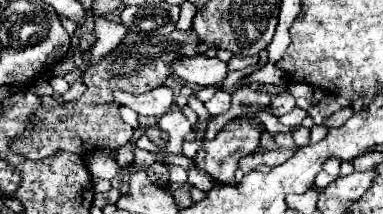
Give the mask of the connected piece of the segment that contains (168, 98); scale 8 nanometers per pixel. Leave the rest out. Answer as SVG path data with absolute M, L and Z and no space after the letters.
M166 85L138 95L138 97L130 97L130 93L114 93L118 103L126 103L130 109L134 109L138 115L154 115L154 117L162 117L164 113L168 113L174 105L174 91Z

